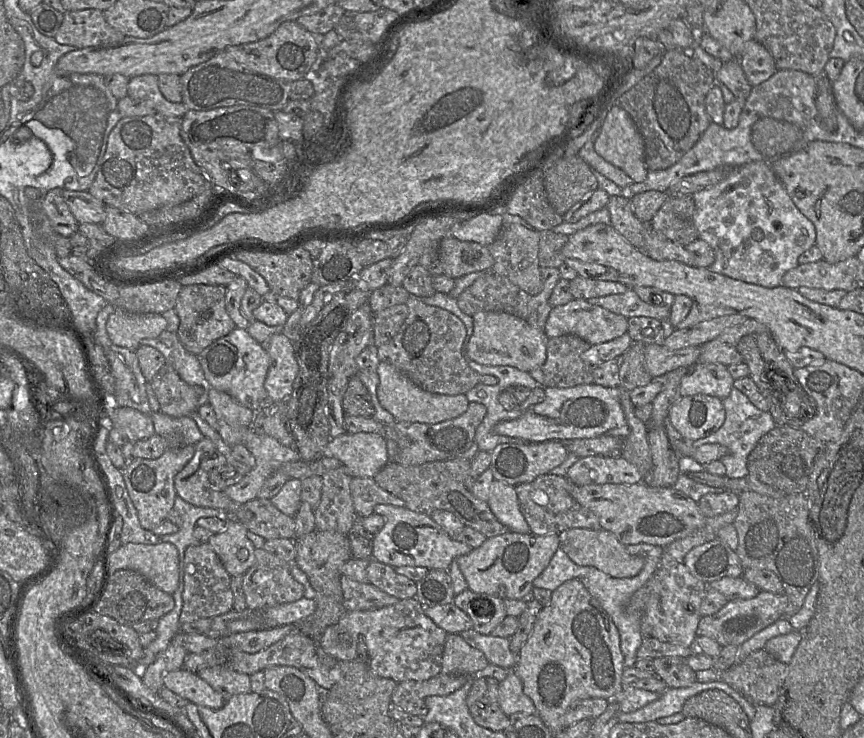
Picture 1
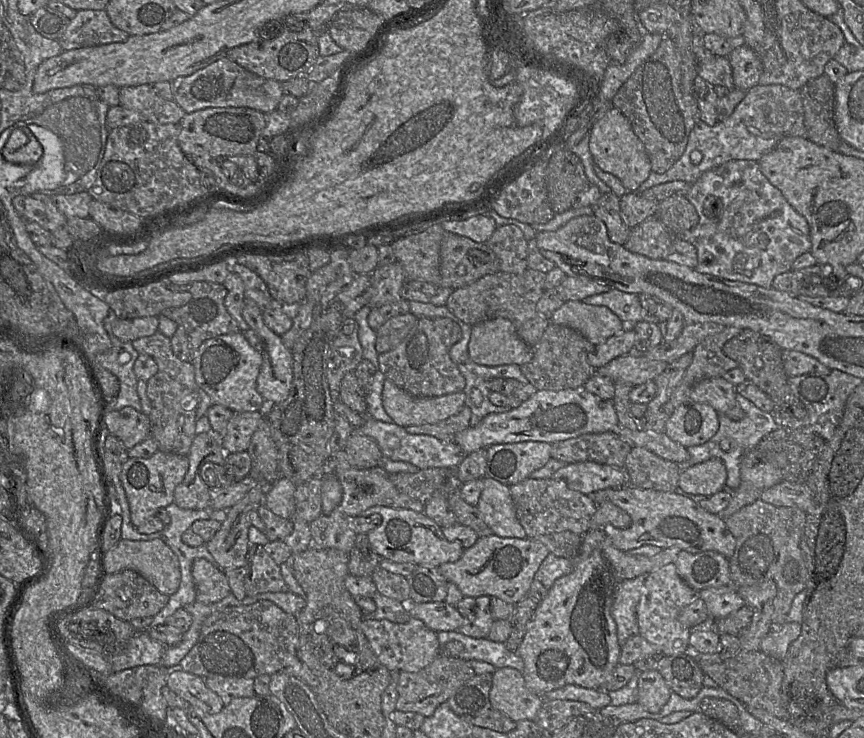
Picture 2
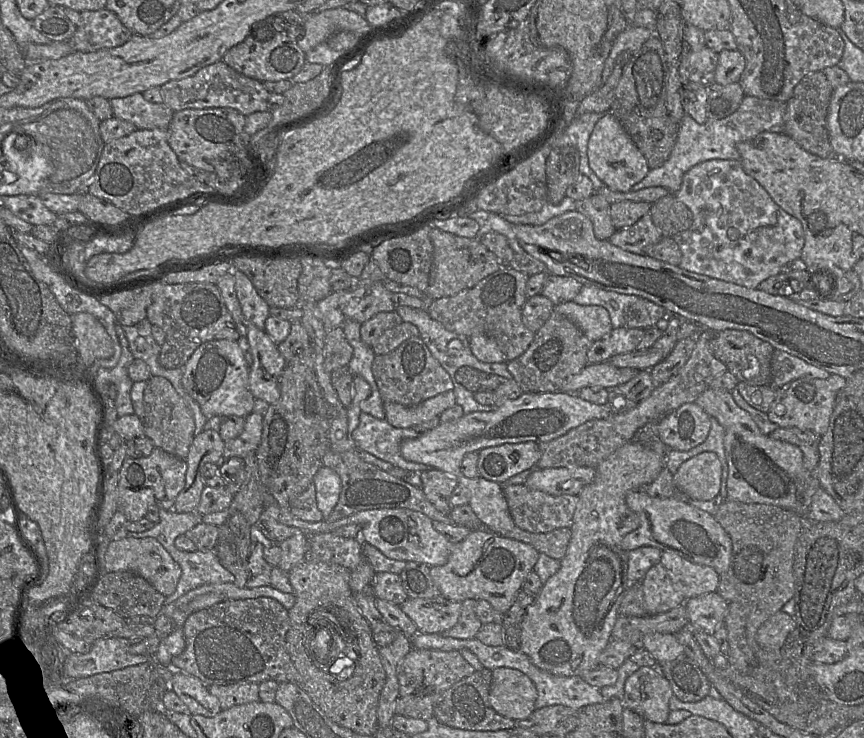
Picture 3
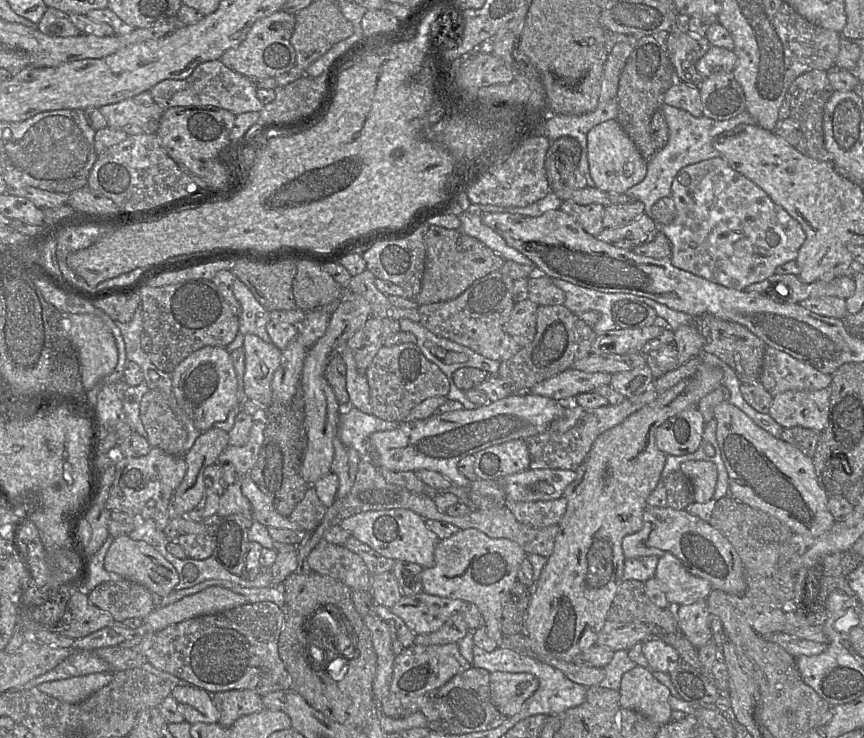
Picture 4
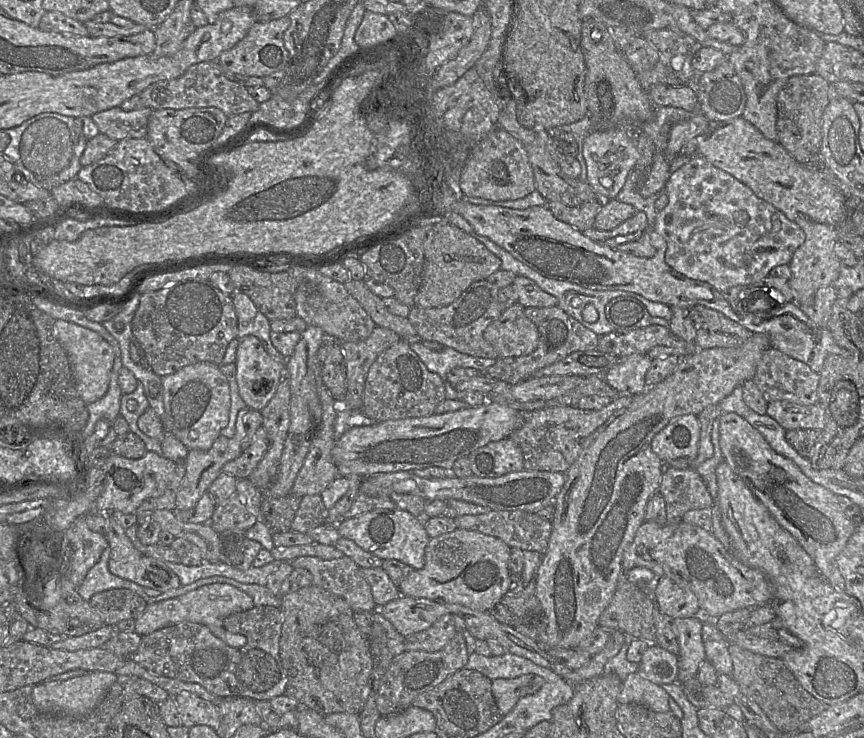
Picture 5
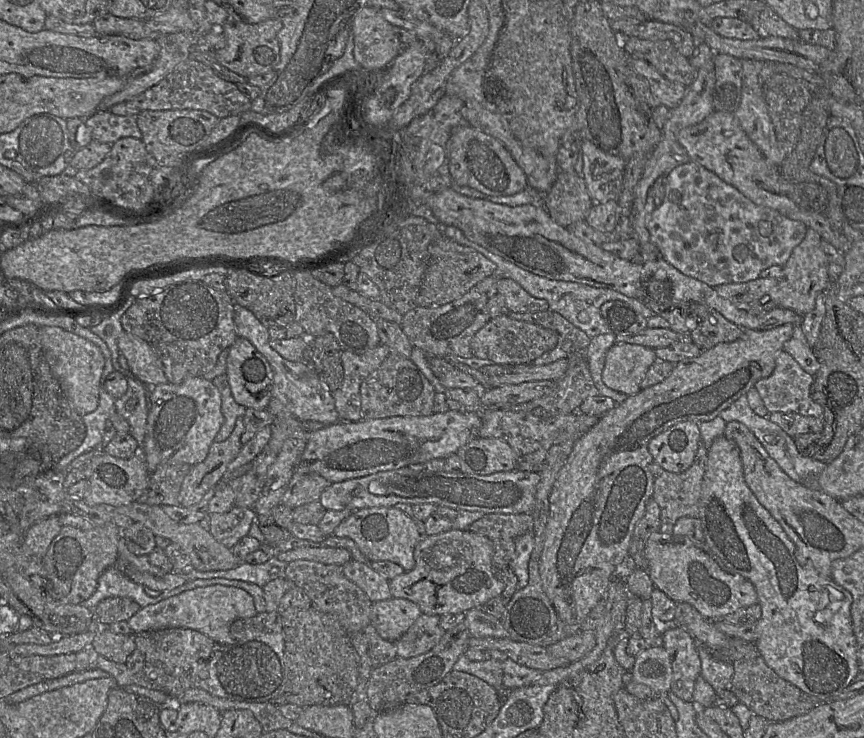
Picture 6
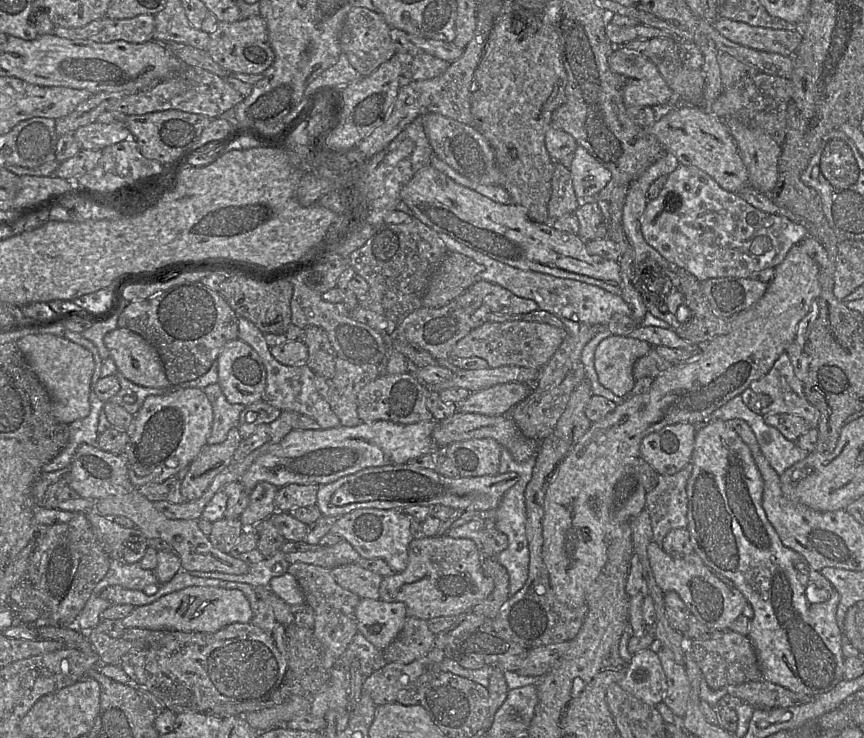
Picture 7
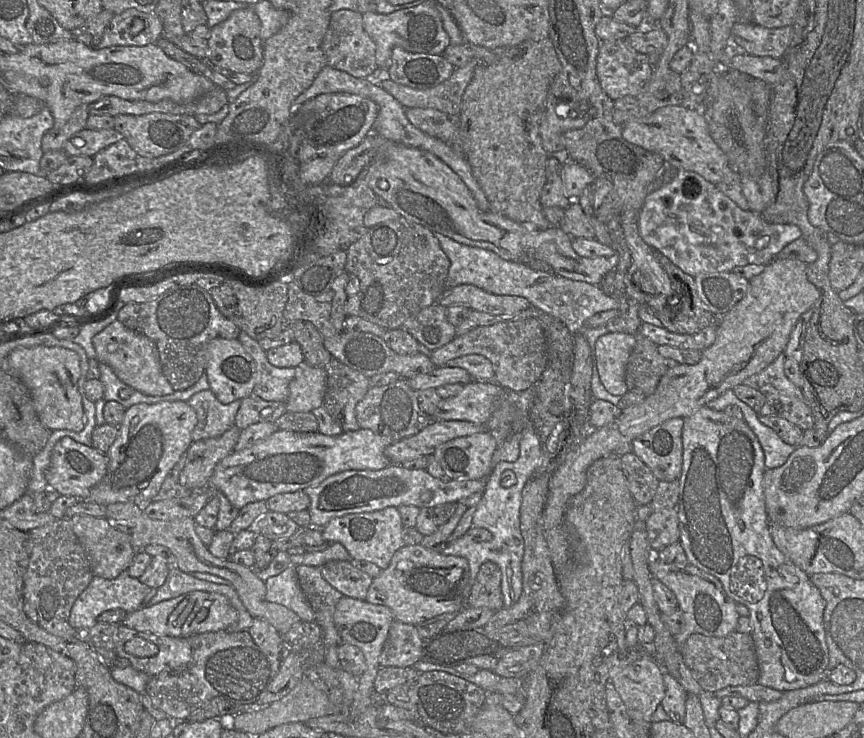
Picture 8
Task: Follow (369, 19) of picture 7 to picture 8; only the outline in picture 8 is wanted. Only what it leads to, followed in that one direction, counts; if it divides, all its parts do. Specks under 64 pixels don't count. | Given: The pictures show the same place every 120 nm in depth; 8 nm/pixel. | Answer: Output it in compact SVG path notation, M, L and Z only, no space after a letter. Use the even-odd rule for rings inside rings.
M348 9L332 12L322 41L327 65L356 78L374 77L378 74L375 43L364 29L362 16L362 13Z

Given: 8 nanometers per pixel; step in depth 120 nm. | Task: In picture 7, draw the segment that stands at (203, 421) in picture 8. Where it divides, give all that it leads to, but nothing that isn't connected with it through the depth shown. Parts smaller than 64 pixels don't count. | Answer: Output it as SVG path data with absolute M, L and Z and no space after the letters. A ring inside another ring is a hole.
M218 383L208 385L203 391L213 409L213 423L207 444L222 443L226 440L230 429L238 427L240 413L245 406L229 403Z

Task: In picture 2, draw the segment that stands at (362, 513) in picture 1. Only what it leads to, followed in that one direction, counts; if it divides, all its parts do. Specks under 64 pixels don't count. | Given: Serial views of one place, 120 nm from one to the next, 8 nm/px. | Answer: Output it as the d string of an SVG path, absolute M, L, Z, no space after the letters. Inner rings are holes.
M382 466L368 469L355 467L336 469L335 475L343 488L343 498L340 503L340 509L348 517L361 516L362 512L373 506L402 508L415 512L424 512L425 510L425 504L398 491L390 479L390 474L388 474Z

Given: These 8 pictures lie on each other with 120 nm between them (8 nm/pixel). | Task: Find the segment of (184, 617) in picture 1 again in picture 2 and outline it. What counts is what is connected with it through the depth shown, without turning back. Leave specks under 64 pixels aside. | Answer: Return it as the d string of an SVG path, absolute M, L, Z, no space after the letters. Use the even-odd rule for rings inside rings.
M195 559L191 571L196 590L196 601L212 604L221 601L231 593L224 571L206 559Z

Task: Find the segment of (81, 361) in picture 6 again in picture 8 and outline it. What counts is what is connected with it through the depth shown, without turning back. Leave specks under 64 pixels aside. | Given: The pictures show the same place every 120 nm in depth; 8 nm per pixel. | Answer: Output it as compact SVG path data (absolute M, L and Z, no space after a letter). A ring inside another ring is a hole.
M18 347L8 356L11 374L29 390L34 408L41 422L53 430L80 432L86 424L82 395L78 382L82 375L80 359L75 351L63 347Z

